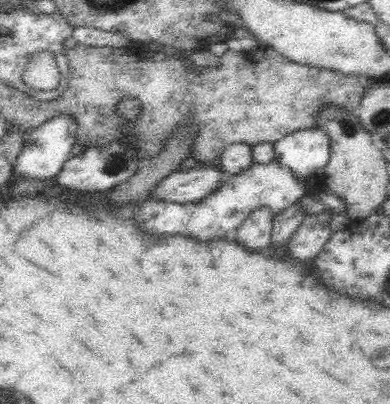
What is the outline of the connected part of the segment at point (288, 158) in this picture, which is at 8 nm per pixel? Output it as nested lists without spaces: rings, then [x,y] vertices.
[[[322,128],[294,131],[273,143],[275,158],[307,180],[311,187],[324,183],[331,145],[330,133]]]

